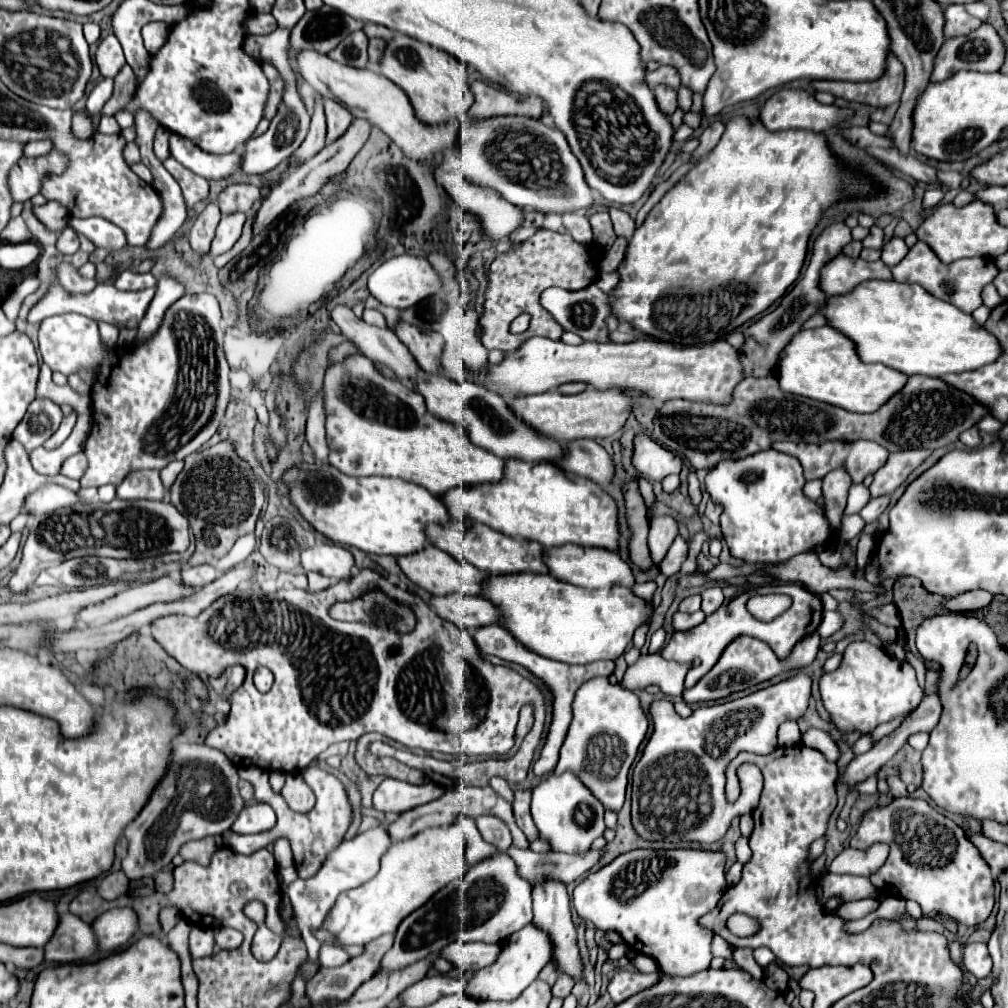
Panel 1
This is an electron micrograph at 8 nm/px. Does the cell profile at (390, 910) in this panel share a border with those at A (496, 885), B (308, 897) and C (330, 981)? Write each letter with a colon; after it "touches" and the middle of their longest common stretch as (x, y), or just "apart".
A: touches (430, 897)
B: touches (355, 887)
C: touches (377, 937)

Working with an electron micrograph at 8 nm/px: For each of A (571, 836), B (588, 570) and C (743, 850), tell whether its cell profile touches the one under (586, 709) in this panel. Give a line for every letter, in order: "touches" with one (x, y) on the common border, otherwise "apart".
A: touches (584, 784)
B: apart
C: apart

